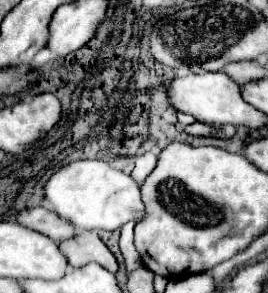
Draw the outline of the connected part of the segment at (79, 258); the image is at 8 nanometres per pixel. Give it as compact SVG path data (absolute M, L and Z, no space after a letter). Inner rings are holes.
M80 232L76 234L76 238L62 242L60 248L64 250L64 254L68 250L68 260L72 266L84 266L88 262L98 262L106 270L112 270L112 272L118 270L118 262L114 254L106 248L106 244L98 238L96 232ZM66 244L70 246L66 248Z

